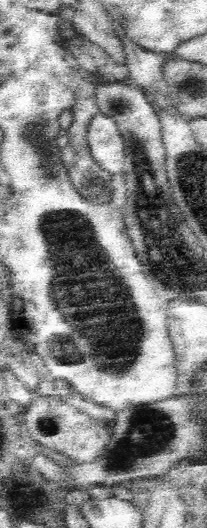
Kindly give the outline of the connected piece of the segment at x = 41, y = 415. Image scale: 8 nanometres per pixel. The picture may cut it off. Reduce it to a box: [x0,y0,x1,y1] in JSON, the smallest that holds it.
[25,395,110,464]

